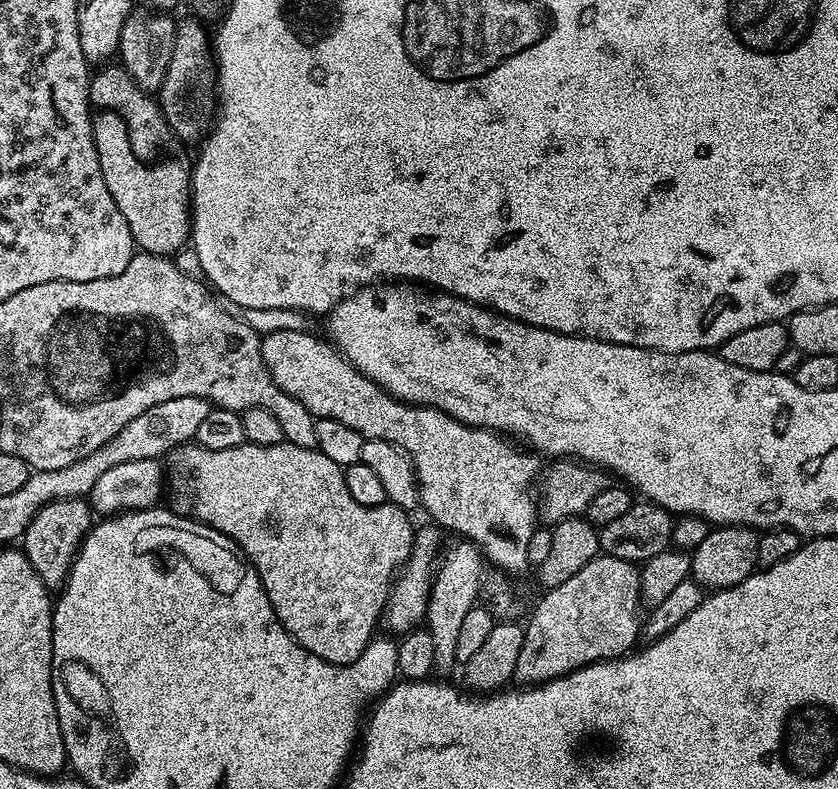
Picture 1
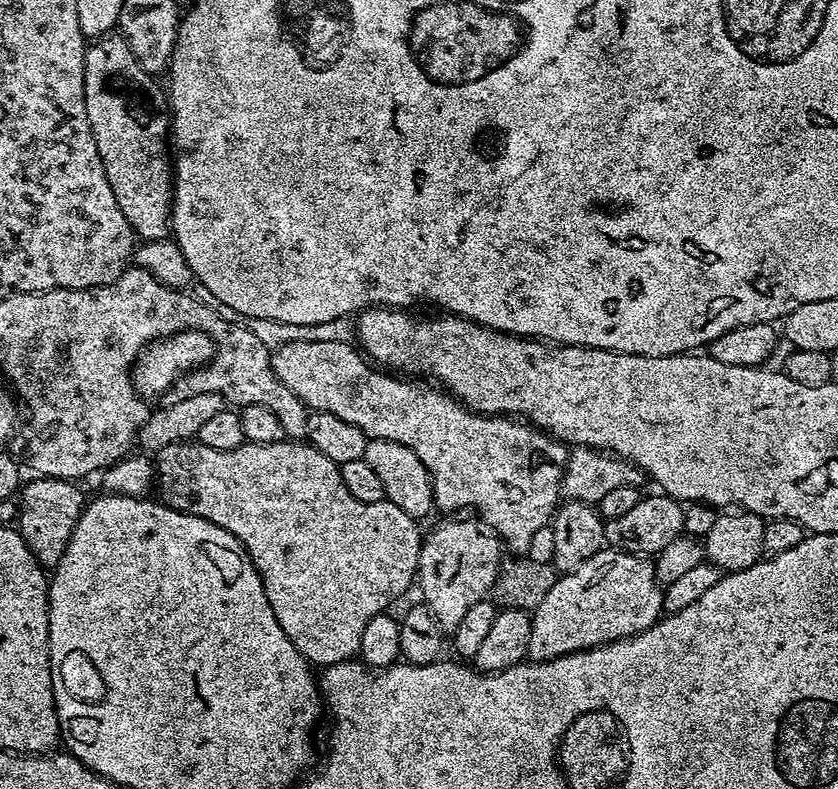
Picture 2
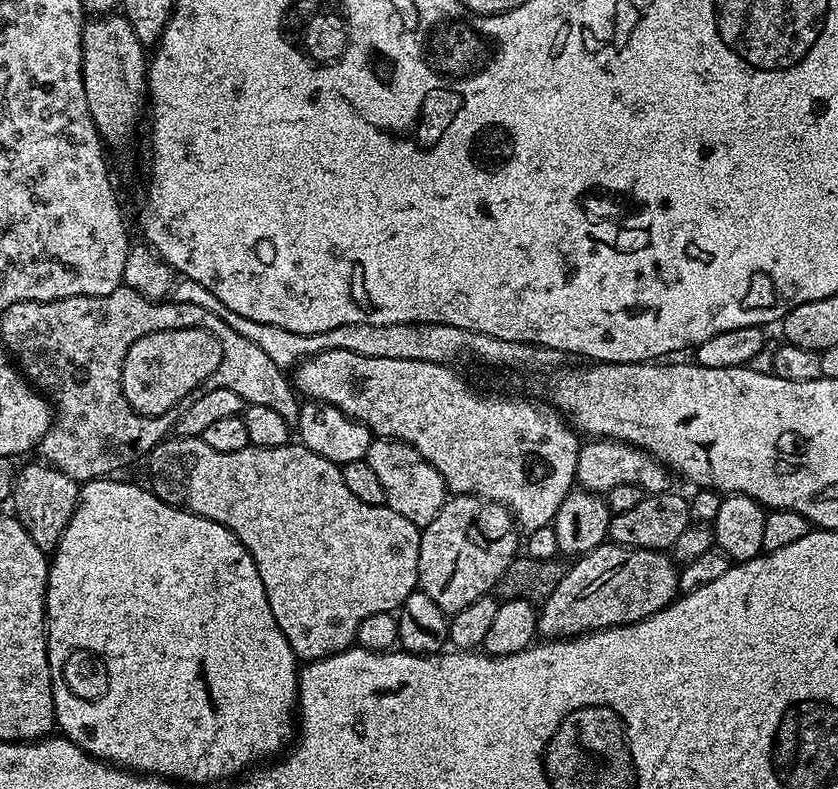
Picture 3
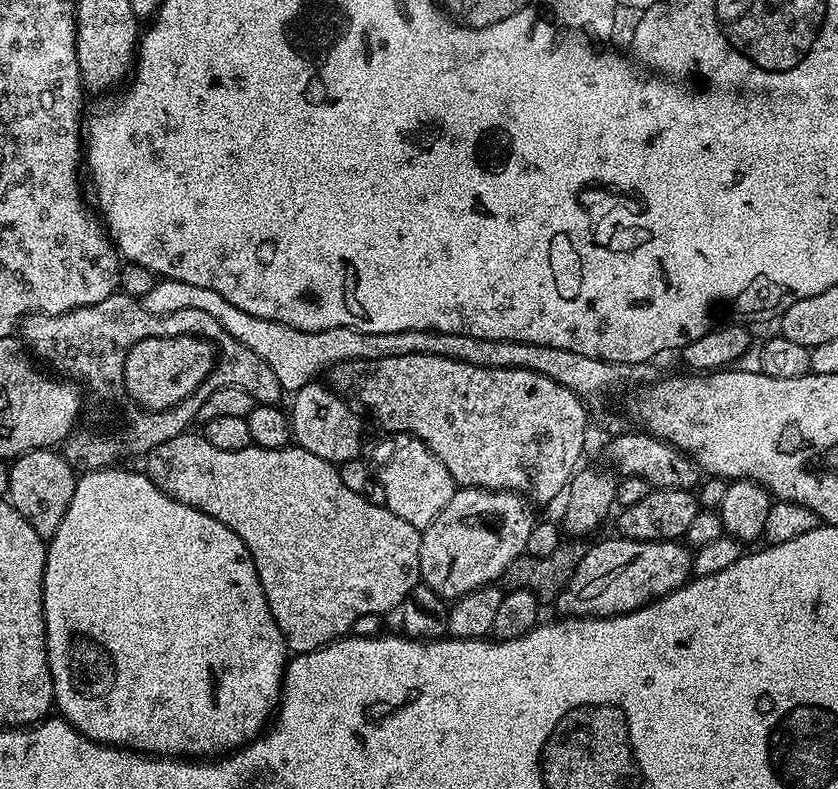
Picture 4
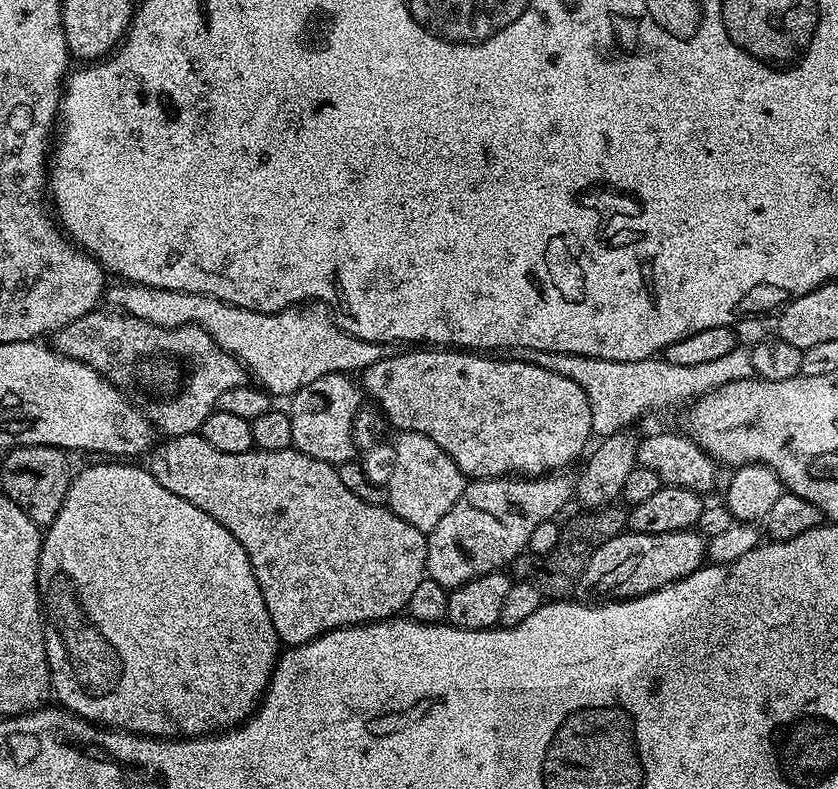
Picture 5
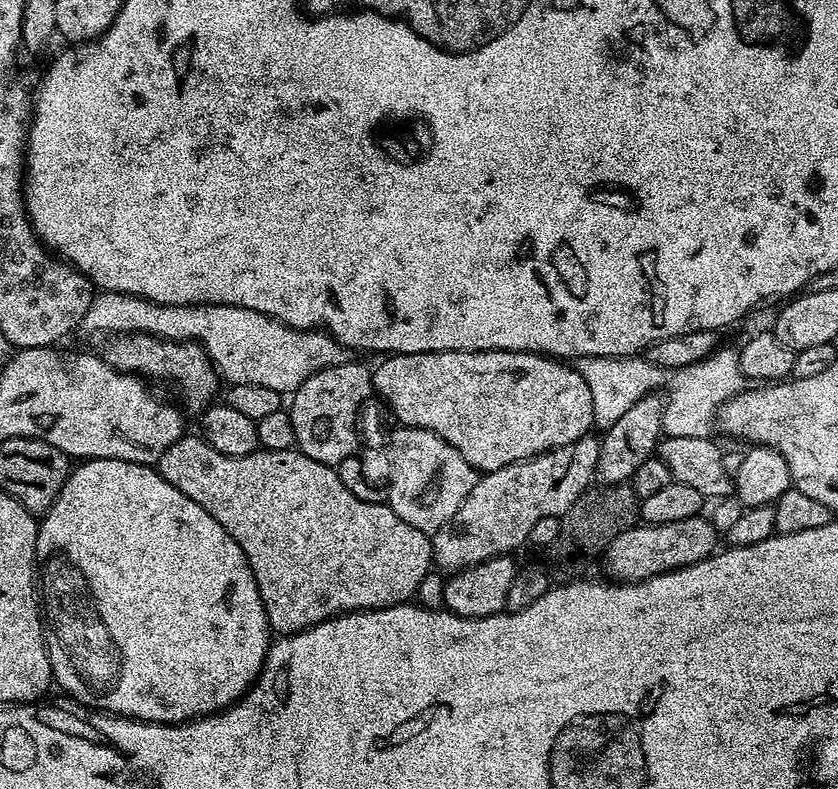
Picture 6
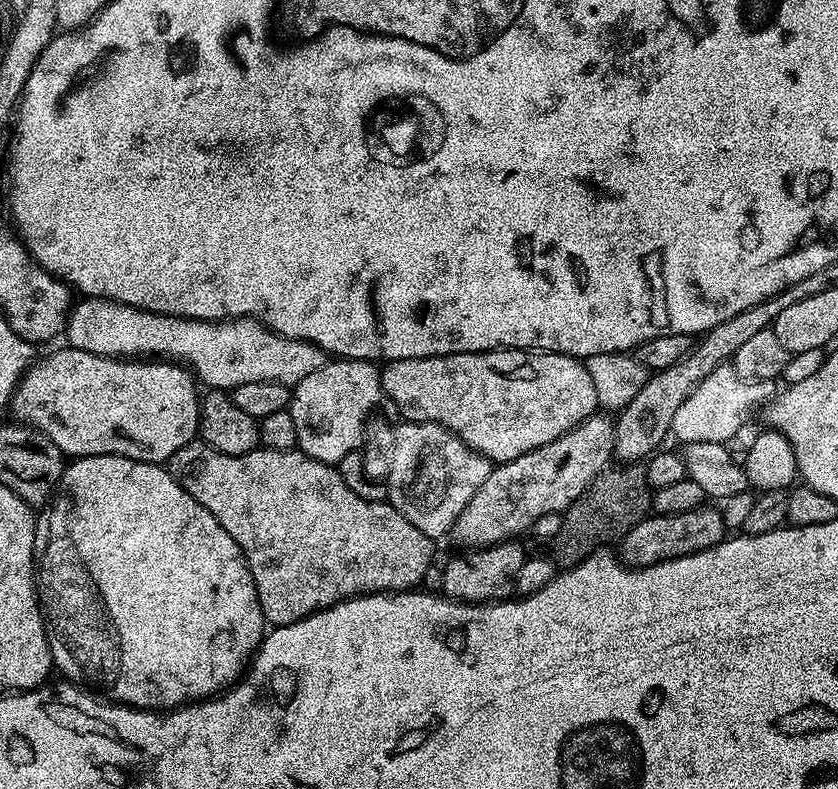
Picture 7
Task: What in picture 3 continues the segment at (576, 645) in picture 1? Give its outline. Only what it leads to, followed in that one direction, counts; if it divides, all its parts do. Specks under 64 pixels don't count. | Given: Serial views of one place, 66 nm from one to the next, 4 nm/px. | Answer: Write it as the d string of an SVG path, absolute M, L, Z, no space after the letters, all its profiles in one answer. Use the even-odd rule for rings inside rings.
M605 542L573 564L576 565L565 571L562 582L554 586L554 594L539 605L536 630L545 641L567 640L600 628L637 624L658 614L680 592L678 564L667 551L624 548Z

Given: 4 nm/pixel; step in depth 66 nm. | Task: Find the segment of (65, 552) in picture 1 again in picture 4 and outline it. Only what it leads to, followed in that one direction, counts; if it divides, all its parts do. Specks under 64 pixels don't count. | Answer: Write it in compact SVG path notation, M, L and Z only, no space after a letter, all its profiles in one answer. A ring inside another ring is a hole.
M39 448L33 452L23 452L8 464L7 503L11 504L40 536L51 538L62 526L62 518L74 498L74 486L78 476L71 464L59 451Z

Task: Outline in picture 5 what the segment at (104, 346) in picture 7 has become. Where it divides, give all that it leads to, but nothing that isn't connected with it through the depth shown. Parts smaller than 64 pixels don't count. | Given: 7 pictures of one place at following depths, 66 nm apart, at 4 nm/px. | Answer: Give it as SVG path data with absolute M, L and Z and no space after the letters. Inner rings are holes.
M117 283L117 288L109 287L106 292L106 300L109 300L113 309L119 310L125 316L142 318L154 326L163 328L177 328L187 324L198 324L202 330L214 338L214 342L224 352L229 352L236 357L245 369L250 373L251 379L259 387L273 397L291 398L302 386L310 386L310 382L318 382L326 374L342 372L345 374L360 374L365 368L374 366L374 362L382 362L391 356L400 355L402 348L398 344L379 344L378 342L366 342L362 338L352 336L344 331L339 324L319 316L316 312L296 312L300 310L285 310L282 312L255 312L239 308L233 304L222 302L213 296L202 294L190 294L178 290L166 290L165 288L147 288L145 284Z

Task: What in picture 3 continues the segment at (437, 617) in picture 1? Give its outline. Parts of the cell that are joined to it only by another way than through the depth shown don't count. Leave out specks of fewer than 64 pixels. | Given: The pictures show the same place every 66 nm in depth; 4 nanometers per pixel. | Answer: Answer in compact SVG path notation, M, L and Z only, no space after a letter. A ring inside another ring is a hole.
M453 495L438 510L438 518L420 533L419 591L430 594L446 613L466 610L470 602L478 602L495 589L502 574L506 574L506 566L516 559L519 544L521 547L522 536L509 509L493 506L479 496Z

